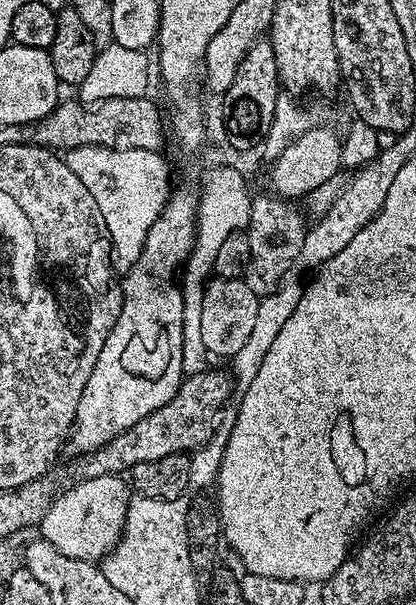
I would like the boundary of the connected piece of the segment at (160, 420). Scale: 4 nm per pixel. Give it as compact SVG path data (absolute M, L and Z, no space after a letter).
M208 368L202 374L183 377L182 386L176 392L176 396L168 400L168 404L144 416L144 420L132 424L132 428L128 428L99 450L93 450L91 454L85 455L79 461L82 463L78 466L77 477L83 479L109 474L121 475L123 472L133 470L136 464L144 464L148 460L160 460L173 454L190 454L200 449L214 435L216 422L214 417L217 416L218 409L230 398L232 378L229 373L226 374Z

